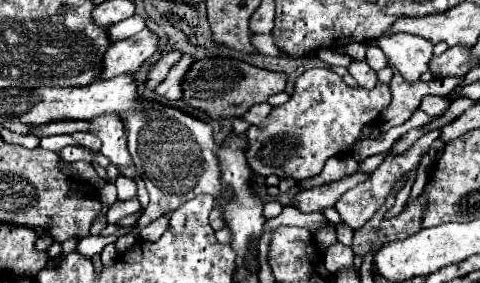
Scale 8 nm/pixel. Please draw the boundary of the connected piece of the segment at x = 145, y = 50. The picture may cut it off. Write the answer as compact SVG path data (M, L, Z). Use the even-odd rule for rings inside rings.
M143 29L141 33L129 37L127 41L117 41L105 51L103 71L99 79L111 79L117 75L133 75L143 61L147 61L157 51L159 37L151 33L149 29Z

